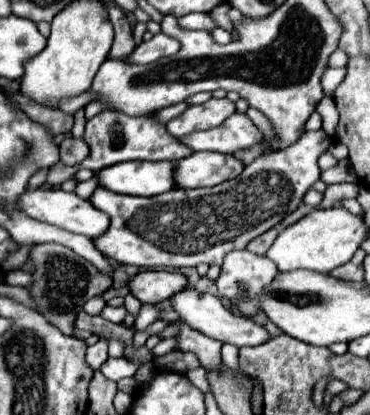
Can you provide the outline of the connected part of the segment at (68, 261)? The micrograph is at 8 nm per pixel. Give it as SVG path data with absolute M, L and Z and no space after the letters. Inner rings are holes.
M61 244L33 246L29 252L29 260L33 264L33 272L31 272L33 282L27 290L35 300L39 314L43 314L49 324L55 324L55 328L59 328L65 336L75 334L77 312L83 308L83 304L89 298L103 294L111 286L111 278L97 272L95 266L91 266L87 260L83 260L73 250Z

